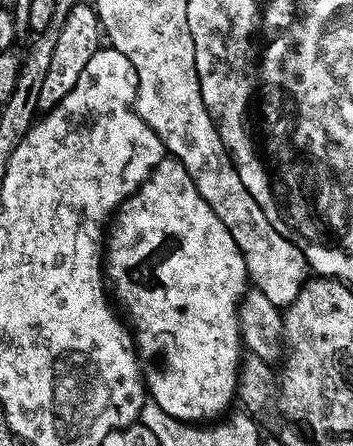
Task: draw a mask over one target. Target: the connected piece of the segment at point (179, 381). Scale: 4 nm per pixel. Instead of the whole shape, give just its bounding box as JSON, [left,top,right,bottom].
[102,157,250,424]

